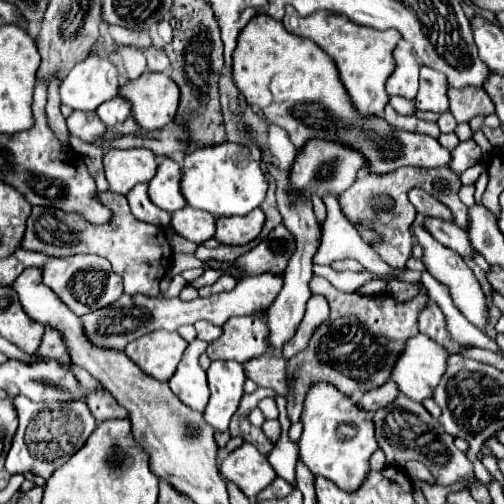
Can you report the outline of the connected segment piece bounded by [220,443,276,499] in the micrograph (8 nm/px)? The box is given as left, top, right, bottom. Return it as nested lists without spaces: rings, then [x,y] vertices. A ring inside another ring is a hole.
[[[244,443],[240,449],[232,451],[222,461],[220,473],[224,479],[234,481],[250,499],[276,479],[276,471],[268,463],[268,457],[258,453],[258,449],[250,443]]]

